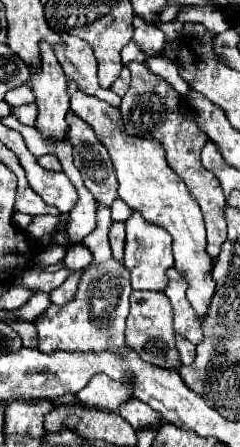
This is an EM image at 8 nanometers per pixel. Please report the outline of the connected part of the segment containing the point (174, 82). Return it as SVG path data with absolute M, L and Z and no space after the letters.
M156 57L154 59L154 63L148 63L148 67L156 73L156 75L160 75L162 79L166 79L178 93L182 93L184 97L188 95L188 83L180 77L180 73L178 73L178 67L176 65L170 65L170 61L166 61L166 57Z

